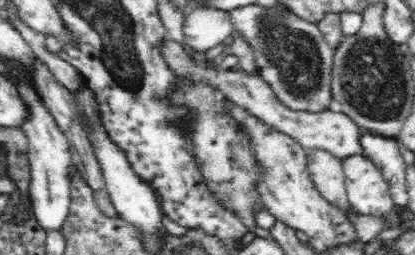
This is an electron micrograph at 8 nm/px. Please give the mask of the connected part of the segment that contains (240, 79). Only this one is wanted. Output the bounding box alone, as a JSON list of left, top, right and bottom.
[159,35,367,159]

